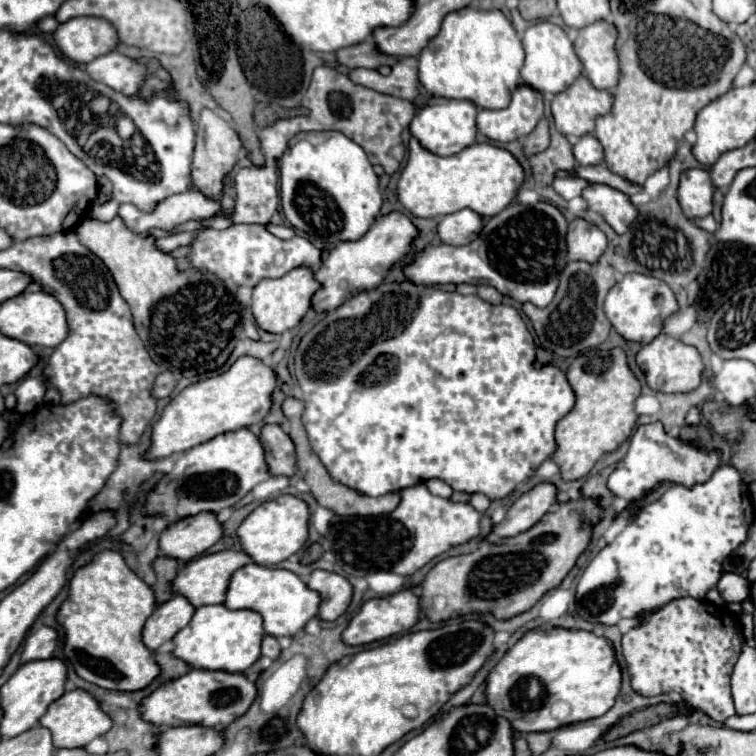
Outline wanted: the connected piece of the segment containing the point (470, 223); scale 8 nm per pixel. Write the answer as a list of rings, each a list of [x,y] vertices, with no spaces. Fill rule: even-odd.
[[[469,208],[443,216],[437,226],[439,238],[451,246],[471,244],[479,236],[481,228],[483,228],[483,218]]]

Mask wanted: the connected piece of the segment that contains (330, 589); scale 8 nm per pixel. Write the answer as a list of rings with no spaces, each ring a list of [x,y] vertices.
[[[315,570],[307,578],[307,586],[311,590],[319,592],[323,598],[321,608],[319,608],[321,620],[337,620],[347,610],[347,606],[351,604],[353,588],[351,588],[347,578],[343,578],[335,572]]]

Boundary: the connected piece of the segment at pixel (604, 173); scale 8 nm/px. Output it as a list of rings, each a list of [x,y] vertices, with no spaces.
[[[597,164],[597,166],[579,166],[577,168],[577,176],[579,178],[585,178],[589,182],[595,182],[595,184],[607,184],[615,190],[621,190],[625,194],[637,194],[641,192],[643,188],[639,184],[633,184],[617,174],[613,174],[605,164]]]

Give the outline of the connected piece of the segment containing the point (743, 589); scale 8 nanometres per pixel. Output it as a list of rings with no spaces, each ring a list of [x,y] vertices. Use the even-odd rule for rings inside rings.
[[[725,572],[717,584],[719,594],[725,602],[743,602],[749,594],[749,582],[733,572]]]

